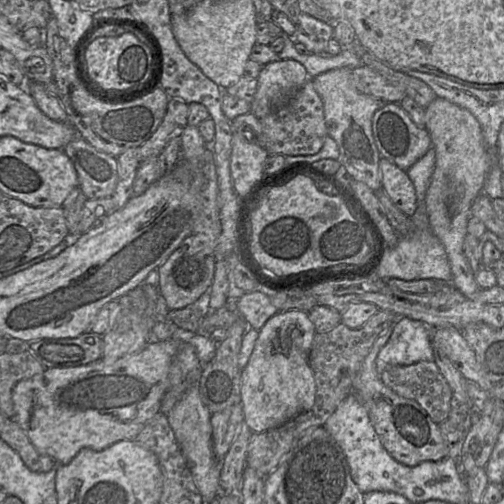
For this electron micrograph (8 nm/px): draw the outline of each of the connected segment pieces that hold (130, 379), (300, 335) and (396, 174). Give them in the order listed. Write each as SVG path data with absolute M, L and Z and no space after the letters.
M179 339L150 341L140 351L113 363L99 359L87 365L47 368L42 374L14 386L14 421L26 432L39 454L52 456L57 464L70 463L83 449L100 451L121 440L134 440L145 424L161 411L162 399L169 389L170 367L180 346Z
M302 310L278 312L259 330L254 350L247 365L241 370L240 402L244 422L252 432L261 433L276 428L313 407L316 385L309 365L309 353L315 334L308 312Z
M380 158L381 188L393 204L408 217L417 209L417 198L413 183L406 171L386 158Z

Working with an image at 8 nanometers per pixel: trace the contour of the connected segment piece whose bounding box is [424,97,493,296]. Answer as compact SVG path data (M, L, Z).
M437 97L425 109L425 127L435 150L435 167L426 191L425 205L430 229L445 248L451 268L450 283L466 296L476 294L480 287L464 255L470 208L483 192L492 156L486 148L481 126L466 109Z

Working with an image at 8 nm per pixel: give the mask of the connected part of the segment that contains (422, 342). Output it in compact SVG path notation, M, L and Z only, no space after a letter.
M398 317L388 342L376 358L381 374L392 365L411 365L420 361L434 361L430 328L420 320Z

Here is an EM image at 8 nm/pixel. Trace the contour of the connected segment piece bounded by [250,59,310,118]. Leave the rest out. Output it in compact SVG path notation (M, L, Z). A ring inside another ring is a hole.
M278 59L262 66L251 112L262 118L285 103L309 79L304 65L293 59Z

